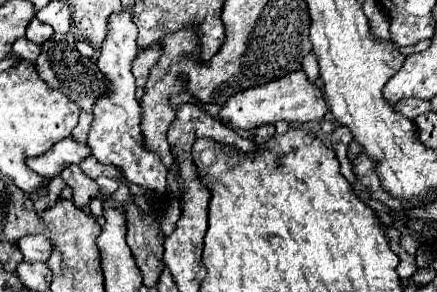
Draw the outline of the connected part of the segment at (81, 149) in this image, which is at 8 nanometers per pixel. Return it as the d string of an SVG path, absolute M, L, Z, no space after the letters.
M72 136L60 140L58 144L54 144L50 148L50 152L38 156L38 158L30 158L28 166L42 174L44 178L54 178L62 172L64 166L68 164L78 164L80 160L90 156L90 146L88 144L78 144Z

